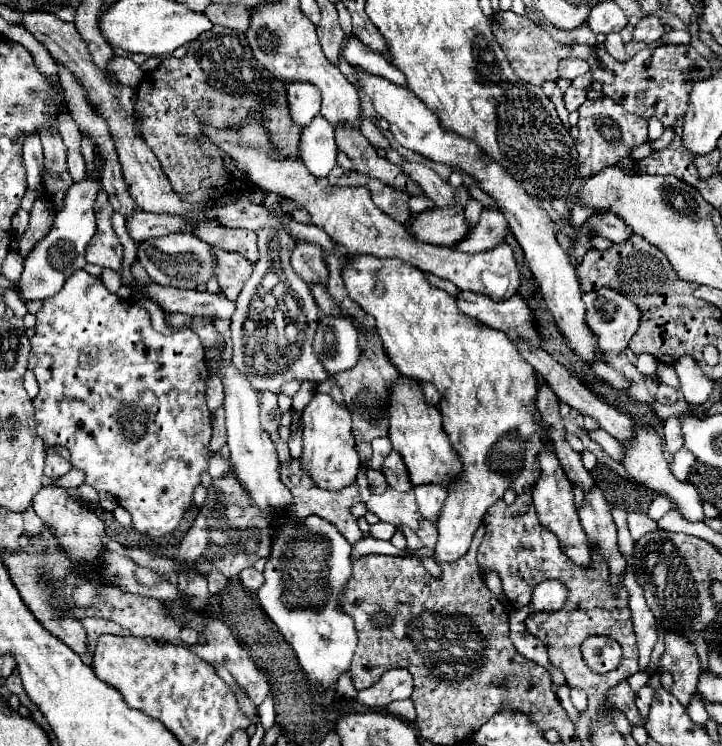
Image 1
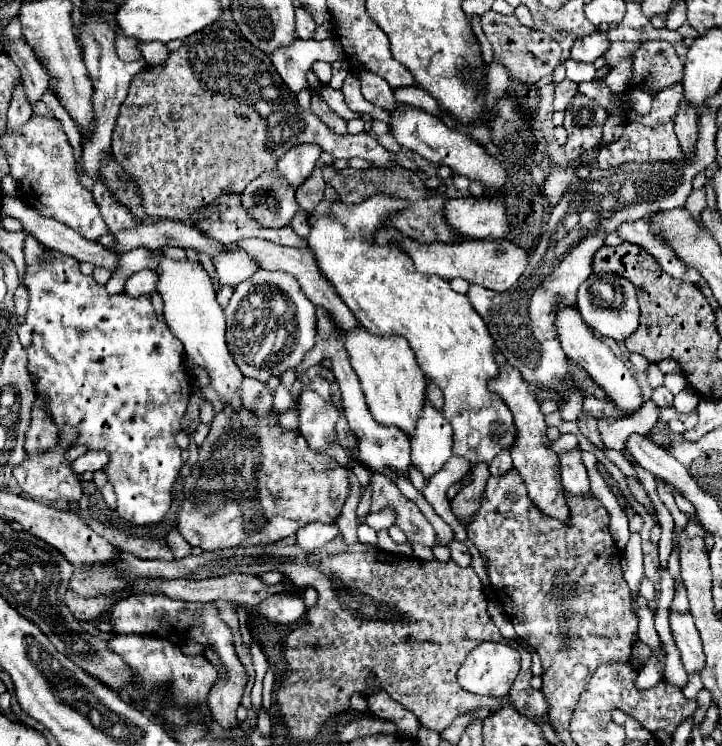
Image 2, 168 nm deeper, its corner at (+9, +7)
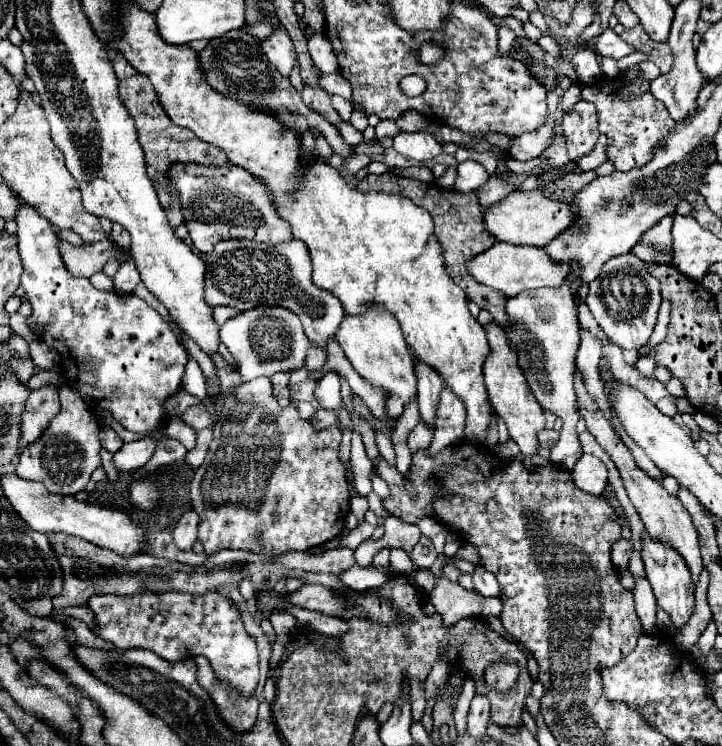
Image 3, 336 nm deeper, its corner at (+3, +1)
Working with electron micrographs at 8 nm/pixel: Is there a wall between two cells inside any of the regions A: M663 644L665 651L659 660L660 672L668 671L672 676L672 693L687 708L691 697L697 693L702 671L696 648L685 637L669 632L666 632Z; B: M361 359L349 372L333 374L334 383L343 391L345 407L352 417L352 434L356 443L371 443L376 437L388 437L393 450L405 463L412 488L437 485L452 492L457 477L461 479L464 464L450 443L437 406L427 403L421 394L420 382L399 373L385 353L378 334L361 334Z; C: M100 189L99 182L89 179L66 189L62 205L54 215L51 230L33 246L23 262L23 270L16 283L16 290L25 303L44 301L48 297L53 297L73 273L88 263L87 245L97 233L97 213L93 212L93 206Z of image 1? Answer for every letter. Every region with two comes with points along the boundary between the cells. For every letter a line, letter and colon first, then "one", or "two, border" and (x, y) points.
A: one
B: two, border (401, 375), (390, 391), (387, 411), (388, 436)
C: one

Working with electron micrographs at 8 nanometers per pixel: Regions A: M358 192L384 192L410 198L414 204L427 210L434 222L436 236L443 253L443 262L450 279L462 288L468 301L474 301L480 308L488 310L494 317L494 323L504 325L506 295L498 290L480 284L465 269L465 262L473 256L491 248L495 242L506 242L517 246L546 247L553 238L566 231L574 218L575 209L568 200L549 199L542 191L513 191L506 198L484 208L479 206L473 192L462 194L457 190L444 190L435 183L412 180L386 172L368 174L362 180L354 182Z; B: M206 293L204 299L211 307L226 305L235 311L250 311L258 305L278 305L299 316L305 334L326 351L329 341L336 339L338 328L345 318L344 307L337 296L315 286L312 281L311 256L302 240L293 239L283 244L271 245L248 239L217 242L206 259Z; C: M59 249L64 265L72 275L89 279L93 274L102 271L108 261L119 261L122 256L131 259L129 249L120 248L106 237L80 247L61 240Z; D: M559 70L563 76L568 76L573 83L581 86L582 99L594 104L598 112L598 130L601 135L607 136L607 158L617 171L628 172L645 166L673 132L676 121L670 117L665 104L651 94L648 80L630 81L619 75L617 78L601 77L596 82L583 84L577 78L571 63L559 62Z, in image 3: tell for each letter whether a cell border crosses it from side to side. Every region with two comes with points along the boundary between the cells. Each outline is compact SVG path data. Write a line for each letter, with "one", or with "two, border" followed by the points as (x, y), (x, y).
A: two, border (485, 208), (482, 214), (482, 225), (496, 241)
B: one
C: one
D: one

